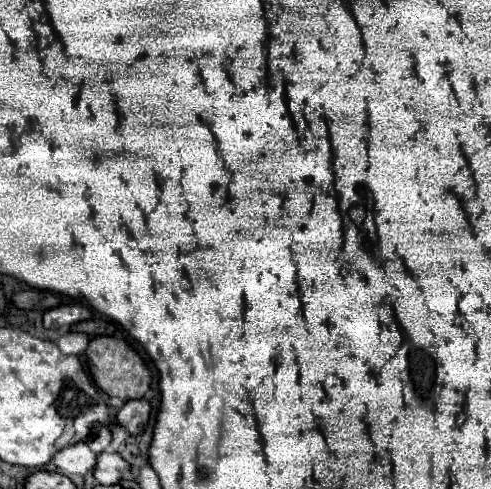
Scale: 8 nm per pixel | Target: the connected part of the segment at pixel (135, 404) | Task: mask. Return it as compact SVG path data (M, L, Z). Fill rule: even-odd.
M138 399L138 401L128 401L120 411L118 411L118 423L130 431L132 435L138 435L146 429L148 421L150 421L150 403L146 399Z

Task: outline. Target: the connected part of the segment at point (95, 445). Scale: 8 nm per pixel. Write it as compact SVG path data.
M100 427L100 431L98 431L94 437L90 437L86 443L88 443L90 449L98 455L98 453L102 453L102 451L108 449L110 441L112 441L112 431L110 431L108 427Z

